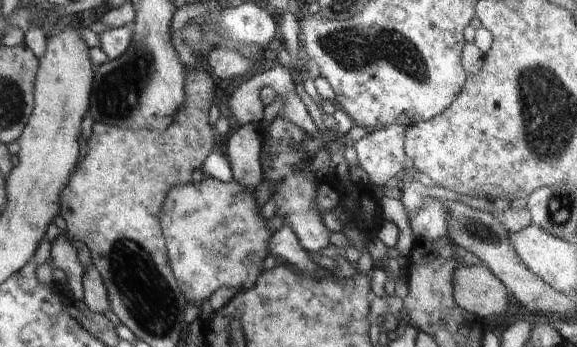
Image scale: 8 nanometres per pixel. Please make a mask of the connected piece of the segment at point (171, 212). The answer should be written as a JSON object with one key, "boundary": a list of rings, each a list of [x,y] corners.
{"boundary":[[[203,175],[201,183],[191,182],[175,186],[168,191],[165,206],[162,207],[161,226],[167,235],[167,251],[171,269],[187,304],[193,302],[201,311],[201,301],[220,287],[233,287],[236,291],[249,290],[263,271],[265,257],[269,256],[268,243],[273,235],[268,229],[267,220],[259,218],[254,192],[249,192],[233,179],[229,183]]]}

